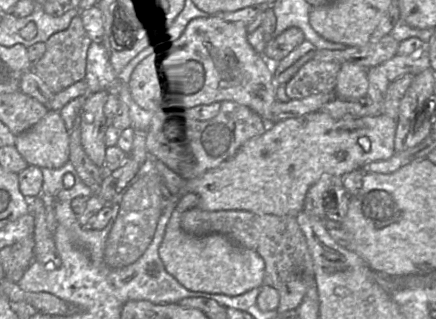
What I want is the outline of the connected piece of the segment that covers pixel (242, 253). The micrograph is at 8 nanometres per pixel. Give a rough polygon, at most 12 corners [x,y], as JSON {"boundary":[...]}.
{"boundary":[[195,192],[177,197],[158,251],[190,291],[238,296],[265,263],[222,234],[182,229]]}

